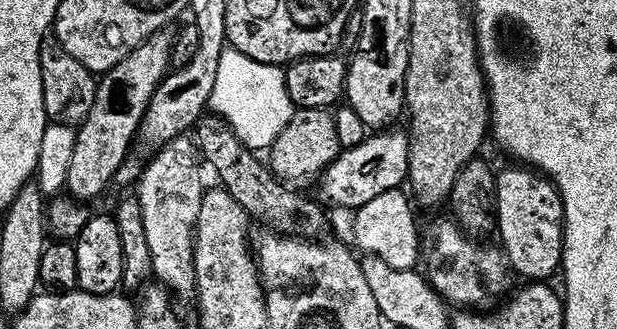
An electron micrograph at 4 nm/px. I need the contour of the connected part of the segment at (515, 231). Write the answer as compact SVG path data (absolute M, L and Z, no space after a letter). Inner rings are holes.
M522 164L510 165L495 175L498 241L512 271L520 279L550 279L550 274L560 269L563 260L563 201L554 182L546 174Z

